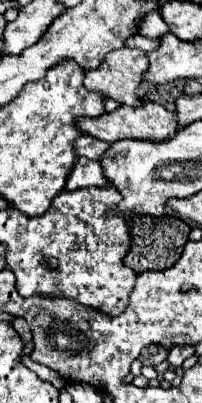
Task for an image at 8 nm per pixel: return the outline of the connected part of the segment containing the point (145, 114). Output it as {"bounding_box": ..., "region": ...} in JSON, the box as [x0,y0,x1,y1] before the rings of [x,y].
{"bounding_box":[77,102,177,142],"region":[[[143,102],[139,108],[131,106],[119,106],[115,112],[97,116],[97,118],[79,118],[77,126],[83,134],[89,134],[93,138],[105,140],[105,142],[117,142],[117,140],[151,140],[151,142],[163,142],[167,138],[173,138],[177,134],[177,122],[175,112],[165,110],[161,104],[155,102]]]}

